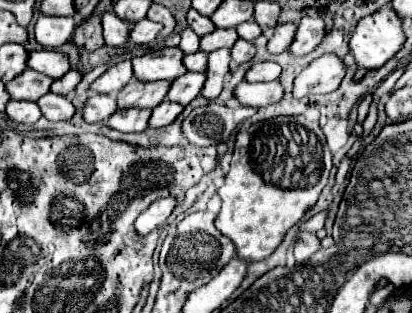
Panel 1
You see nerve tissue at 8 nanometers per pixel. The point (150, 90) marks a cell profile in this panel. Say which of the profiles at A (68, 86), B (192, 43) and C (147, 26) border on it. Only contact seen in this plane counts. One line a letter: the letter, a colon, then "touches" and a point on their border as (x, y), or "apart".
A: apart
B: apart
C: apart

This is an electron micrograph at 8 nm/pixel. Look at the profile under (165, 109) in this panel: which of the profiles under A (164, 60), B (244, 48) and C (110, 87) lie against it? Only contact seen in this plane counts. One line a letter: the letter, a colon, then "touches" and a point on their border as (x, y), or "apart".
A: apart
B: apart
C: apart

